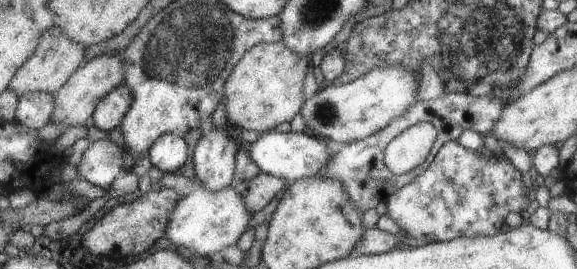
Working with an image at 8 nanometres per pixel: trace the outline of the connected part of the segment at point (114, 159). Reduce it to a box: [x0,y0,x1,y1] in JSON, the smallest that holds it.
[76,139,121,190]

